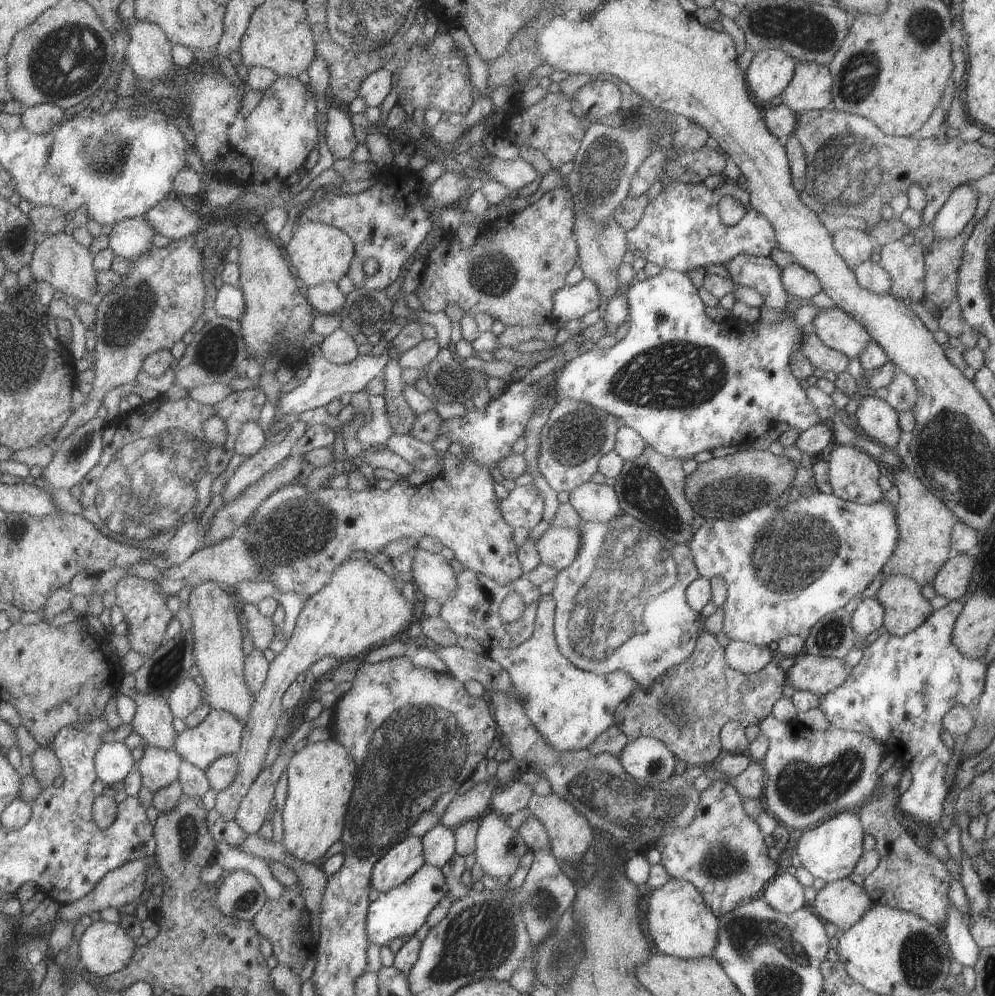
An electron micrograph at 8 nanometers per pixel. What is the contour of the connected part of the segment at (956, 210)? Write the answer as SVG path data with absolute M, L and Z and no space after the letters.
M970 183L956 187L934 220L935 238L954 238L962 233L964 226L974 218L978 205L978 194Z

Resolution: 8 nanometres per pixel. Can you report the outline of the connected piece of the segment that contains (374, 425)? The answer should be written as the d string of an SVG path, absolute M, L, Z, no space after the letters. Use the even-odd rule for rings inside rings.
M370 395L372 421L363 425L357 431L357 439L365 445L385 445L385 442L395 433L387 418L385 401L379 395Z

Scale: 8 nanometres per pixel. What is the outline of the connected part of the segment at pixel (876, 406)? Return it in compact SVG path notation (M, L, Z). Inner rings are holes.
M869 395L862 397L855 415L865 437L894 451L903 432L898 412L886 400Z

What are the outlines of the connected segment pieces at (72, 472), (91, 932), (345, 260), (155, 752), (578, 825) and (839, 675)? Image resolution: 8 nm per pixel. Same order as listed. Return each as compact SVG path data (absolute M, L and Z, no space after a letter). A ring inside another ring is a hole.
M94 417L86 424L78 427L78 430L74 430L68 438L64 438L60 444L55 444L54 454L52 461L42 469L42 478L48 480L48 484L56 490L62 490L62 488L72 488L72 486L79 484L80 480L100 462L100 456L102 454L102 448L104 443L102 440L102 432L107 421L105 419Z
M103 919L93 922L80 938L80 965L98 976L124 970L134 952L136 942L121 924Z
M304 222L294 230L294 235L287 245L284 245L293 272L296 272L300 280L306 286L316 286L326 281L338 283L341 278L346 277L355 255L352 239L346 232L335 226L324 224L324 222Z
M145 746L142 758L137 762L142 785L155 793L160 788L179 780L179 768L182 757L175 748L166 750L154 746Z
M534 793L532 798L530 798L528 808L531 814L538 818L546 827L552 844L551 852L554 853L559 863L562 860L568 860L568 862L580 860L584 856L584 852L588 850L590 840L598 832L598 830L592 832L593 826L588 822L588 819L559 794L550 793L547 796L543 796Z
M803 653L787 671L787 682L796 691L808 690L821 697L842 686L850 674L852 674L852 666L848 666L844 659Z

